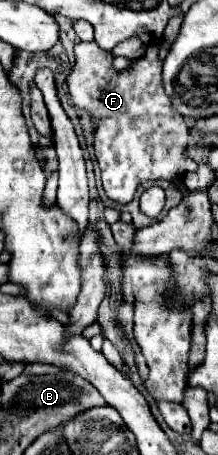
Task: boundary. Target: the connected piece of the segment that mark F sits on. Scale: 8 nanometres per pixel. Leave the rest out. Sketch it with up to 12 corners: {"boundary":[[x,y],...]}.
{"boundary":[[157,44],[127,70],[75,46],[75,108],[91,114],[105,194],[181,190],[189,126],[161,86]]}

